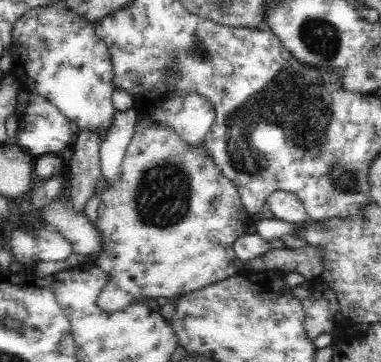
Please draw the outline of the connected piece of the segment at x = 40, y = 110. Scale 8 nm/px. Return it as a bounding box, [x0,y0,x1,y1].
[17,92,73,158]

